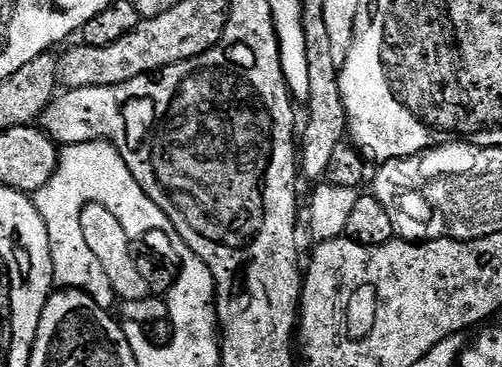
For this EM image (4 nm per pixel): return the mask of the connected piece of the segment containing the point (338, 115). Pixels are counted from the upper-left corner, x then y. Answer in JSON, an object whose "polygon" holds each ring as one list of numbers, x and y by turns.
{"polygon":[[324,33,306,34,308,57,308,89,309,121,303,131,303,146,301,149,301,169,311,179,322,180,328,171,330,161,339,146,344,142,343,135,348,132,349,122,339,71,331,57,331,37]]}

